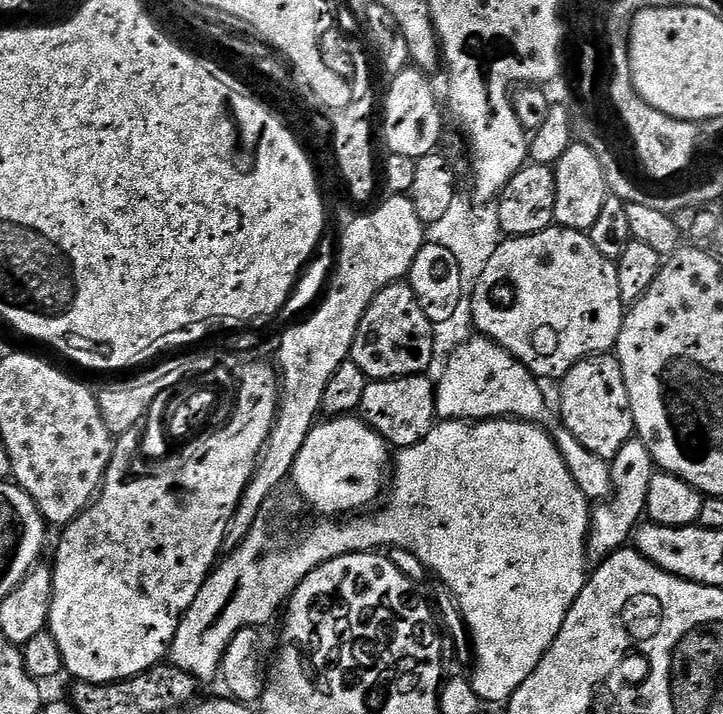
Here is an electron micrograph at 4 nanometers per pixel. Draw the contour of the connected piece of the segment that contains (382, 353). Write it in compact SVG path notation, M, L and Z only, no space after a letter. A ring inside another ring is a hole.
M407 282L388 284L364 311L350 358L370 382L419 376L429 371L427 368L436 356L436 332L430 318L422 314L422 306L418 306L418 298L414 298L410 285Z

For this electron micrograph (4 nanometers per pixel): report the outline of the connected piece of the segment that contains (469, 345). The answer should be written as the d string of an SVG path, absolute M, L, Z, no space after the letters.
M479 334L473 335L473 340L468 340L452 357L448 360L448 365L444 368L440 380L436 384L436 415L441 421L446 420L463 420L465 422L479 422L481 420L498 420L501 418L511 418L514 420L523 420L525 422L540 422L544 416L544 392L540 389L541 381L533 376L532 371L528 369L522 362L518 362L507 350L497 346L493 340L489 340L486 336Z

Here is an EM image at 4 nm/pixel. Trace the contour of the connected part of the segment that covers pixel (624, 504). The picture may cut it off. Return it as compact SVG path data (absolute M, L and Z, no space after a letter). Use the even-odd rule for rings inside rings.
M639 438L628 440L626 446L622 446L622 450L618 450L618 454L611 460L610 467L614 495L607 502L597 503L592 512L592 523L588 534L588 558L592 562L606 559L633 539L645 515L646 494L650 490L650 482L654 475L650 450L646 450L646 446Z

